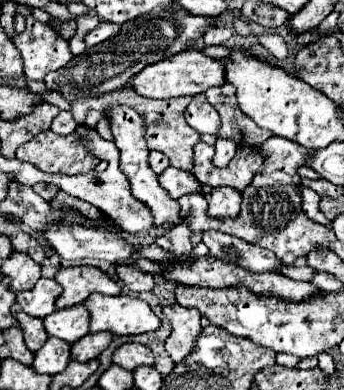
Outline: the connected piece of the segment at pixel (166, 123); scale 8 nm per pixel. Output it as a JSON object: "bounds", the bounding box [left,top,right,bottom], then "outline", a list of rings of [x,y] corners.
{"bounds":[71,87,199,173],"outline":[[[123,87],[123,89],[111,91],[107,95],[77,99],[73,103],[71,113],[73,113],[73,117],[75,117],[77,123],[83,123],[89,109],[105,111],[105,109],[115,107],[115,105],[129,105],[129,107],[137,109],[139,115],[145,119],[145,125],[147,125],[145,141],[147,141],[149,149],[151,151],[161,151],[163,155],[169,157],[169,161],[171,161],[173,167],[179,167],[179,169],[191,173],[191,153],[193,153],[193,147],[199,143],[199,133],[195,129],[191,129],[187,125],[185,117],[183,117],[183,113],[185,113],[185,109],[187,109],[189,103],[191,103],[191,97],[177,97],[177,99],[171,99],[171,101],[157,101],[157,99],[147,99],[147,97],[137,95],[131,87]]]}

